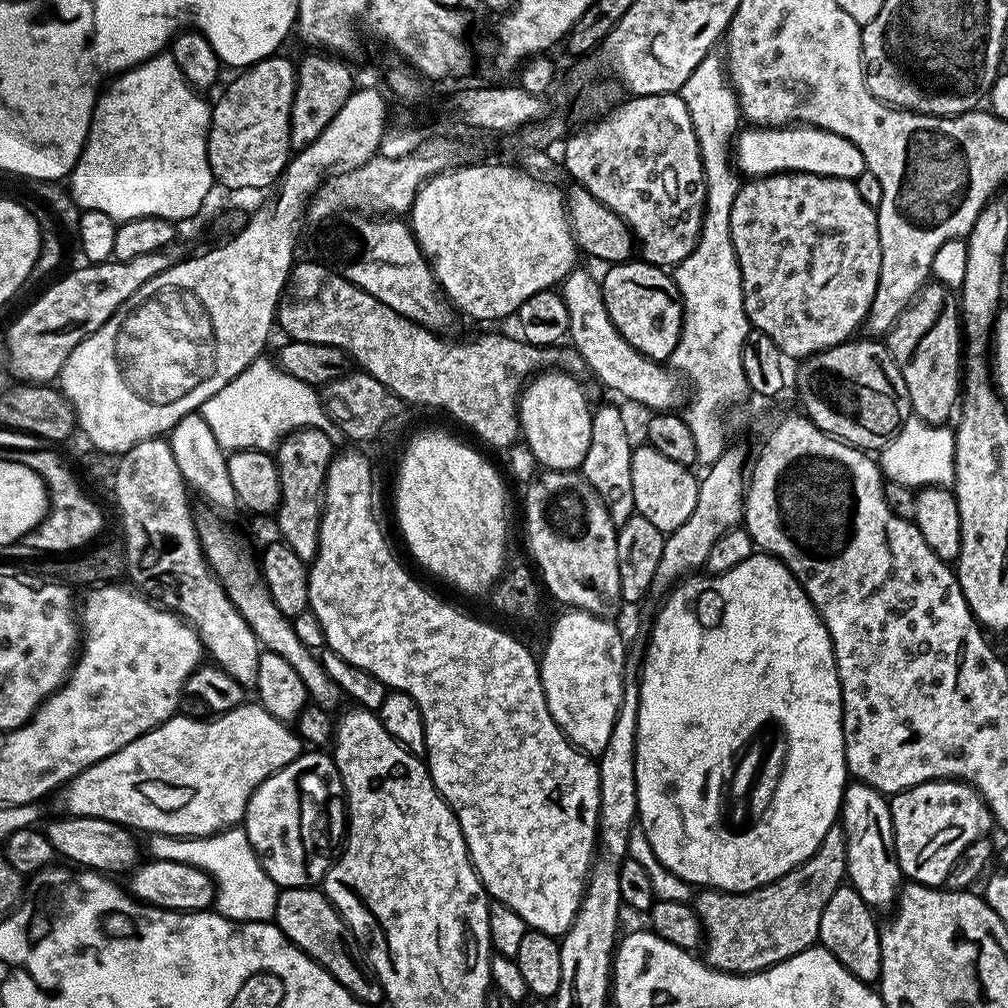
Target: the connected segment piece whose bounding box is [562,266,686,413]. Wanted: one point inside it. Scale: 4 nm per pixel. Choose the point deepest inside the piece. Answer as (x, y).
(622, 369)

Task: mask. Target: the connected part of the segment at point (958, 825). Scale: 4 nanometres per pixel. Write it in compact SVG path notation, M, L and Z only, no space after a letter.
M931 780L895 793L890 803L898 866L914 884L941 887L962 850L966 850L970 842L987 837L988 831L994 828L988 803L972 785L962 780Z

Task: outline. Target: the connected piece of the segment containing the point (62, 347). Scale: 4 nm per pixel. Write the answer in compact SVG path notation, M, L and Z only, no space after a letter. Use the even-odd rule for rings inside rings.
M169 246L162 252L142 254L142 258L130 258L123 262L88 264L77 272L52 284L8 328L7 367L13 377L33 384L48 384L59 377L66 358L94 330L105 327L112 315L150 278L162 274L175 264L178 253Z

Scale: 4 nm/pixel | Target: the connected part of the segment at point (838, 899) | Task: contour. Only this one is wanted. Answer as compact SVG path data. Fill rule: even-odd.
M842 886L834 890L830 902L826 902L826 910L822 910L822 923L818 925L820 935L819 947L826 949L854 978L869 986L880 979L882 970L882 946L880 945L881 925L876 924L873 908L864 901L862 894L850 886Z

